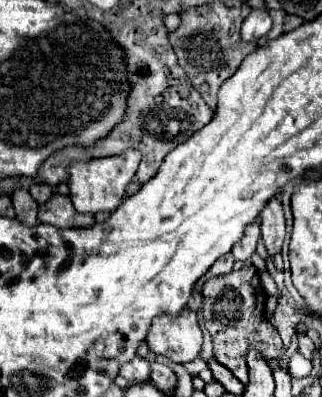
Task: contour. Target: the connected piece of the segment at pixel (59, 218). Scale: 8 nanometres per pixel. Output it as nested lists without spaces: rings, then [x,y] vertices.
[[[55,194],[45,204],[39,206],[39,222],[51,224],[55,228],[89,228],[95,224],[93,216],[79,216],[75,212],[69,196]]]

